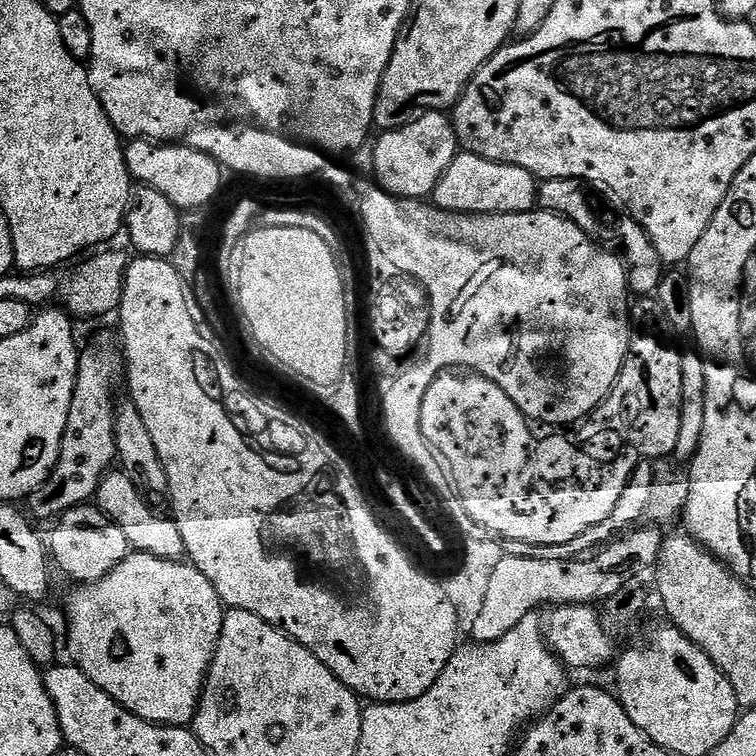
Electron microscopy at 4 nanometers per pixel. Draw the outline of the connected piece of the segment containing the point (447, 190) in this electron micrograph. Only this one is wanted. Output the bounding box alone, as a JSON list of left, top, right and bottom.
[431,151,538,214]

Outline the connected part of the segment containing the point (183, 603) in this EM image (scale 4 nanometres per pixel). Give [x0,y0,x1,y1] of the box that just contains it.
[68,551,226,726]

